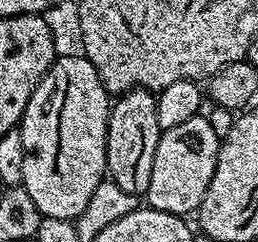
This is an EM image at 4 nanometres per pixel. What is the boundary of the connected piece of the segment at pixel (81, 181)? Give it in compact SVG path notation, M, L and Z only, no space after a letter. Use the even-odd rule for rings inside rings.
M80 54L76 57L57 56L53 65L48 69L48 73L42 77L40 85L36 85L36 93L32 93L32 97L22 114L20 124L22 140L24 141L24 177L22 178L21 186L28 189L28 194L32 196L32 201L36 201L36 209L40 209L43 217L60 217L61 219L73 221L78 218L80 213L84 213L84 205L88 205L96 185L100 185L100 181L106 175L106 130L108 129L111 106L111 96L106 94L104 85L100 81L92 61L88 61L85 54Z

